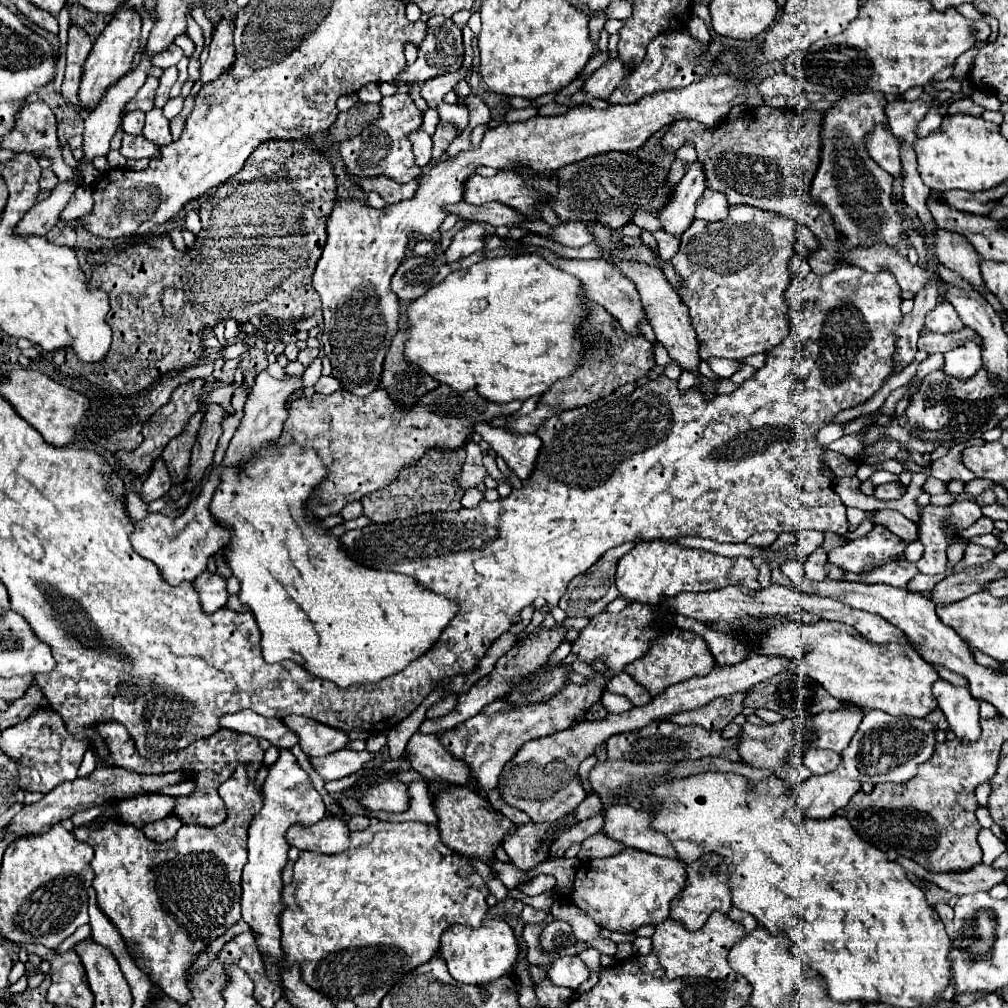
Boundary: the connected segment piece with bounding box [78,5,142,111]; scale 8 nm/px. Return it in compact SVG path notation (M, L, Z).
M120 5L120 9L116 9L116 13L112 15L112 21L106 25L106 29L98 35L86 63L84 63L84 73L82 73L82 83L80 83L80 103L84 105L84 109L94 109L100 101L100 97L104 95L104 91L118 81L124 73L130 71L132 67L132 57L136 53L136 49L140 47L140 25L142 19L140 15L128 7L128 5Z

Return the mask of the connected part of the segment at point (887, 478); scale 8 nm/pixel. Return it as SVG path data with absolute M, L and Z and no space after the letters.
M877 471L874 472L869 478L876 486L884 483L894 483L900 481L898 475L887 472L887 471Z

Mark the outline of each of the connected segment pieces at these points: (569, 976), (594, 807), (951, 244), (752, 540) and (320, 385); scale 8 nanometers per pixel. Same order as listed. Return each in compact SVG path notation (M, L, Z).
M578 955L574 957L560 957L548 967L548 979L558 987L576 989L580 983L584 983L590 977L590 971L580 961Z
M596 793L588 795L588 797L586 797L578 807L576 807L576 817L578 817L578 821L584 821L584 819L592 817L600 807L602 807L600 797L598 797Z
M938 229L936 255L944 267L952 269L956 275L960 275L972 287L984 289L984 281L980 275L980 255L972 247L972 243L966 241L964 235L960 235L956 231Z
M764 531L749 537L748 543L754 546L768 546L771 545L778 537L777 533L773 531Z
M320 377L318 383L314 385L316 393L324 393L324 395L330 395L330 393L338 391L340 387L342 387L342 385L340 385L340 381L338 381L336 377Z

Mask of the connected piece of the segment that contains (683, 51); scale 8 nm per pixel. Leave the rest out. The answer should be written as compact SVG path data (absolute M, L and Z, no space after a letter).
M688 29L682 31L672 31L672 33L662 33L648 45L648 53L644 61L632 71L632 75L624 77L616 91L606 99L610 103L636 103L646 95L652 95L656 91L668 91L668 89L680 89L688 87L692 81L698 81L708 69L712 67L712 61L708 65L700 65L694 61L694 57L702 55L704 47L700 47L688 33Z

